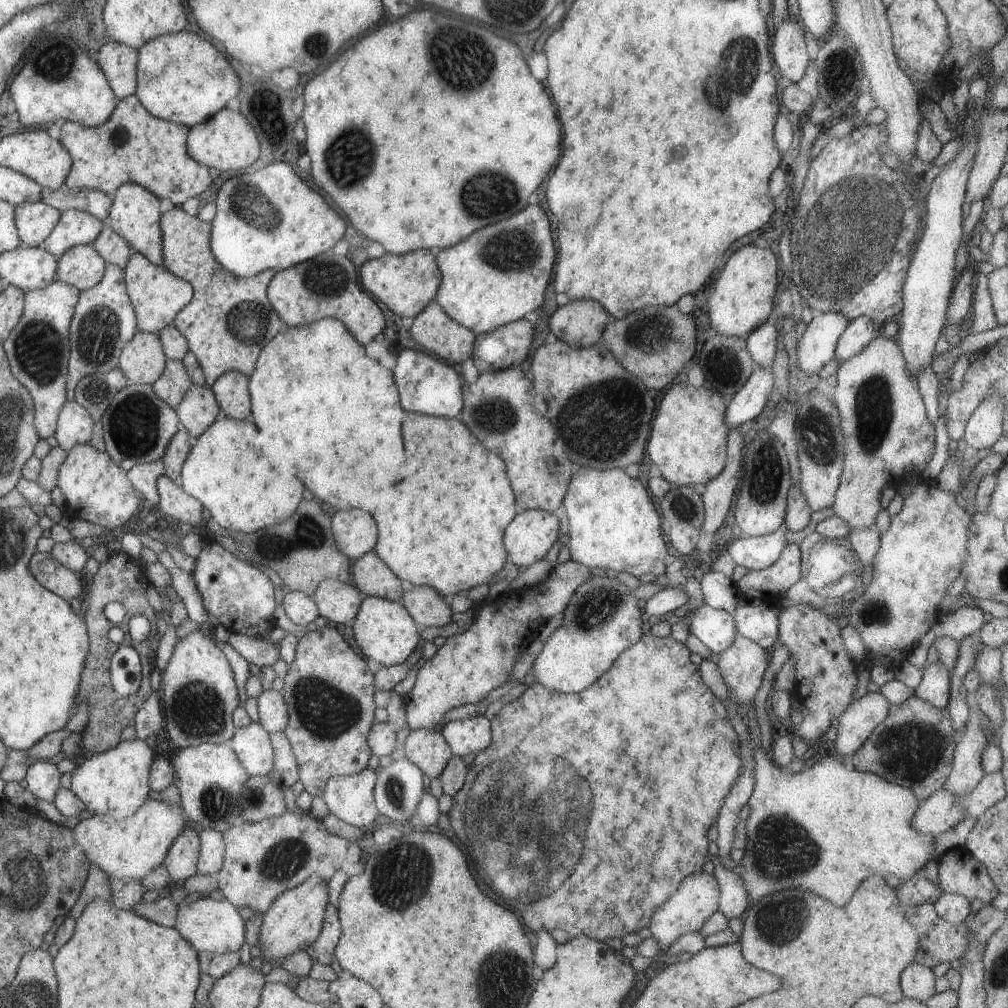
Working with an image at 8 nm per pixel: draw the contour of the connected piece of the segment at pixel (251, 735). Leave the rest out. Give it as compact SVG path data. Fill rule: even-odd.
M258 722L236 728L230 738L231 750L243 770L251 776L265 776L273 767L273 752L269 733Z

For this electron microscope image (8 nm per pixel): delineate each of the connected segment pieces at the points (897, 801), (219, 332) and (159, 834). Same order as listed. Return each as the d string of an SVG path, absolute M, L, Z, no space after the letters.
M759 746L753 748L753 756L754 787L748 800L749 814L744 822L746 847L739 875L750 904L777 890L803 888L823 896L835 906L843 906L861 880L873 875L893 875L900 881L906 880L923 868L923 864L937 858L933 856L934 837L919 834L911 828L911 818L919 804L911 790L885 782L872 772L847 770L833 756L827 756L799 773L775 765Z
M175 206L159 219L162 265L193 288L192 300L177 312L172 324L185 338L188 351L195 354L205 385L209 387L221 374L231 370L247 377L253 374L261 348L285 327L266 296L266 287L276 272L266 269L251 277L230 274L211 254L211 227L211 223L189 216Z
M149 800L131 816L114 820L105 814L80 819L73 828L73 840L83 848L90 864L95 864L108 878L129 878L141 881L151 870L162 865L173 840L187 828L181 806L169 801Z

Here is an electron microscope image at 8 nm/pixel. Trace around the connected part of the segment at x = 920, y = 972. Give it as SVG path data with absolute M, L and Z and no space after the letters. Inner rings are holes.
M910 963L899 976L899 986L906 999L925 1002L935 993L935 976L929 968Z

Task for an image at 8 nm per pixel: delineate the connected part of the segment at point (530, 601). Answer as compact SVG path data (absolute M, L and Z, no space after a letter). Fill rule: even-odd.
M573 561L556 564L542 585L507 590L493 600L478 602L473 622L463 634L447 638L435 636L432 642L437 652L430 660L425 659L415 674L413 688L402 699L408 728L427 728L441 733L446 724L443 714L447 710L483 701L491 690L506 684L517 656L536 638L535 627L562 614L571 594L590 575L589 568Z

